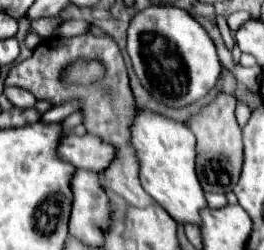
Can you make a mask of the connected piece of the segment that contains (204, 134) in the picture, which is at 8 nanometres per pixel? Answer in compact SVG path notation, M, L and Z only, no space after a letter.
M219 92L211 104L187 120L187 126L197 138L197 176L201 188L205 192L229 192L237 184L243 168L243 140L235 118L235 96Z

